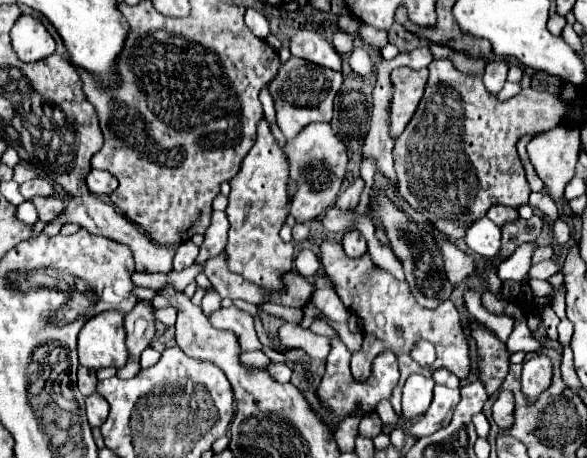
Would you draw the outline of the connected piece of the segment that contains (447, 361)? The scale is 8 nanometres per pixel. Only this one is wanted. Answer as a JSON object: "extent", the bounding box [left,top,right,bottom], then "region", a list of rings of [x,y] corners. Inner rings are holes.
{"extent":[319,240,469,426],"region":[[[323,240],[323,244],[319,246],[319,260],[325,268],[327,278],[331,280],[339,298],[343,300],[343,304],[363,320],[363,330],[361,330],[363,332],[363,346],[353,354],[353,360],[351,360],[353,378],[359,382],[365,382],[365,378],[371,372],[373,358],[379,352],[391,350],[397,356],[401,378],[391,394],[393,410],[399,416],[395,426],[403,426],[403,422],[405,422],[401,418],[401,388],[403,388],[409,374],[413,374],[413,372],[433,374],[433,366],[435,366],[435,370],[437,368],[451,370],[461,380],[467,378],[467,374],[469,374],[469,344],[467,344],[465,332],[461,328],[459,312],[455,310],[451,300],[445,300],[435,310],[419,306],[415,302],[415,296],[411,294],[407,282],[401,282],[393,274],[389,274],[387,270],[379,268],[371,260],[369,254],[363,254],[361,258],[349,258],[343,252],[343,246],[339,242],[333,242],[333,240]],[[419,340],[429,340],[437,350],[437,358],[431,366],[421,366],[411,358],[411,348]]]}

